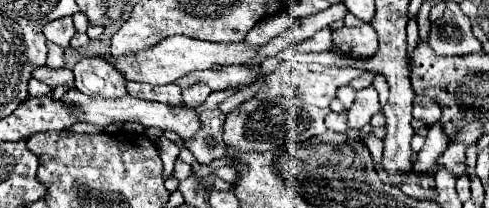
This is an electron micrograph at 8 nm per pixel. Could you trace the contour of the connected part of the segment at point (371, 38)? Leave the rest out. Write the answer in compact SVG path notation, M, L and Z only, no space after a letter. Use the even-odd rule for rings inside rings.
M362 24L360 28L342 26L332 32L332 42L340 52L352 58L368 58L378 48L378 36L368 24Z

